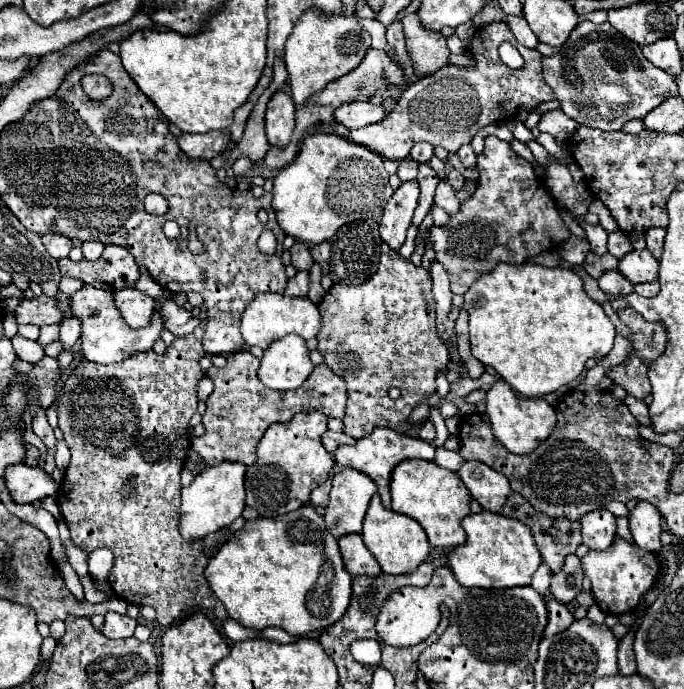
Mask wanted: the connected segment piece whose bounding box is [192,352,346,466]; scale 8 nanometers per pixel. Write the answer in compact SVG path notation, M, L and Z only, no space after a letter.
M236 352L236 354L230 354L226 360L228 362L226 362L224 368L210 366L206 370L206 376L214 382L214 392L206 400L206 412L202 416L202 422L206 426L206 434L202 438L192 438L192 448L204 458L204 462L208 466L216 466L216 464L222 464L222 462L242 462L246 466L254 464L256 462L256 444L260 442L260 438L264 436L264 432L272 424L290 422L294 418L294 414L298 414L298 412L320 410L328 418L342 418L344 416L344 408L346 408L346 388L344 388L344 380L340 380L326 364L316 366L312 370L312 374L306 378L306 382L300 388L280 392L280 390L266 388L258 380L256 370L258 370L260 360L256 356L252 356L250 352Z

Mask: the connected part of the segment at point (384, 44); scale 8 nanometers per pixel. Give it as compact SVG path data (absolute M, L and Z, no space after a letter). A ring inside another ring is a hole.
M376 18L374 20L360 20L360 22L364 24L364 30L368 30L370 36L372 36L372 48L378 48L378 50L386 52L394 62L398 62L398 56L394 54L392 46L386 40L386 26L382 22L378 22Z

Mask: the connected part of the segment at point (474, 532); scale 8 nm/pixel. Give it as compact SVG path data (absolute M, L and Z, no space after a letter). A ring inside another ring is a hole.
M482 510L478 514L468 514L462 520L462 528L466 532L466 544L448 554L448 566L464 588L510 588L530 584L542 556L526 524Z

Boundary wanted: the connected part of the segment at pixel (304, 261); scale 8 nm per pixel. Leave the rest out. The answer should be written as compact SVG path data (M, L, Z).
M296 242L296 244L292 246L290 254L292 254L292 266L294 266L296 270L310 270L310 266L314 264L314 260L312 260L310 250L308 250L306 244Z

